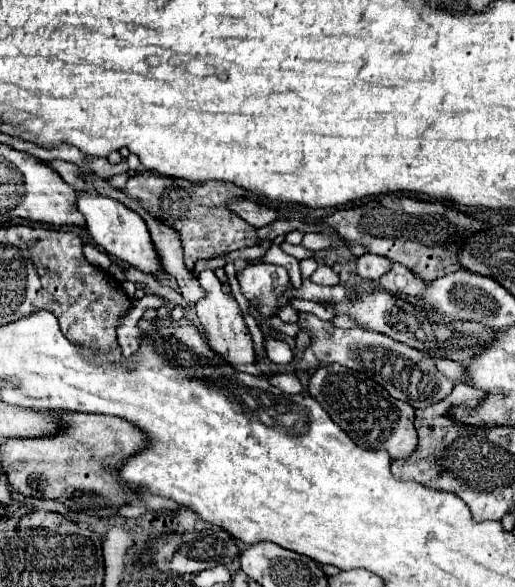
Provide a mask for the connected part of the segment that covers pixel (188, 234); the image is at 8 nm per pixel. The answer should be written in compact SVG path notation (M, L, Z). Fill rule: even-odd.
M144 173L130 177L122 191L126 191L130 199L136 199L152 217L172 227L180 235L184 249L184 263L188 265L188 269L192 269L198 259L208 259L214 253L222 251L228 253L258 243L256 229L226 209L226 201L242 199L246 195L244 189L238 189L230 183L224 181L190 183L186 179L170 179L162 175Z

